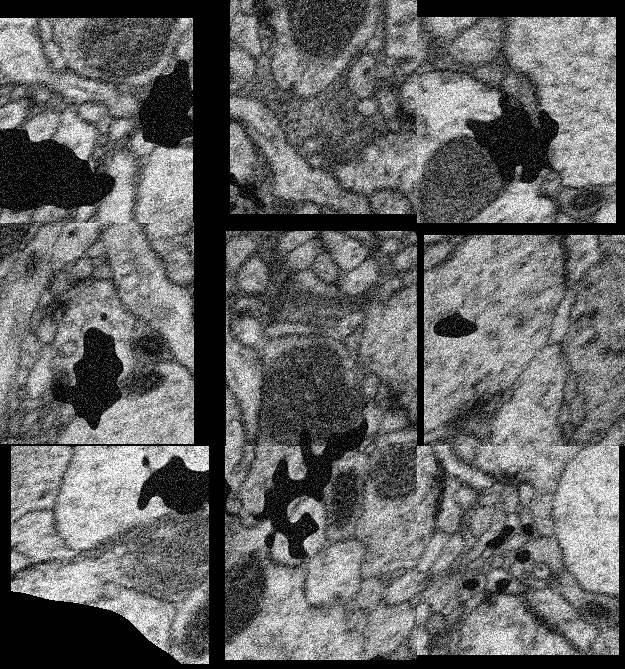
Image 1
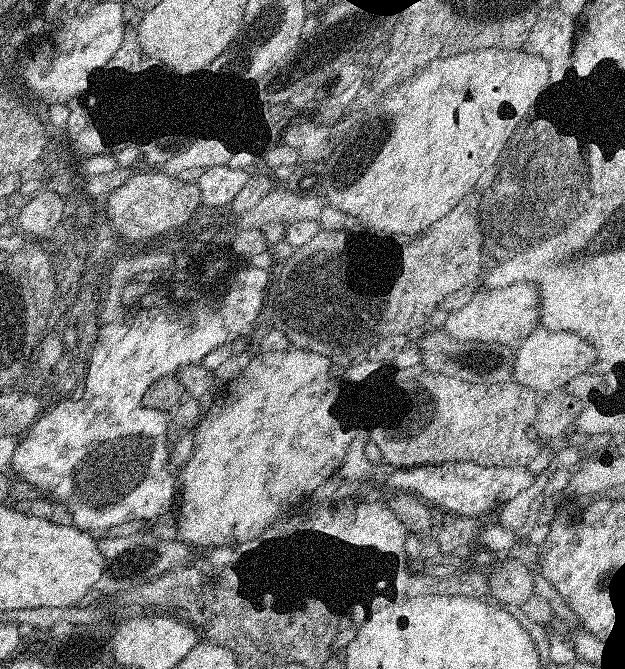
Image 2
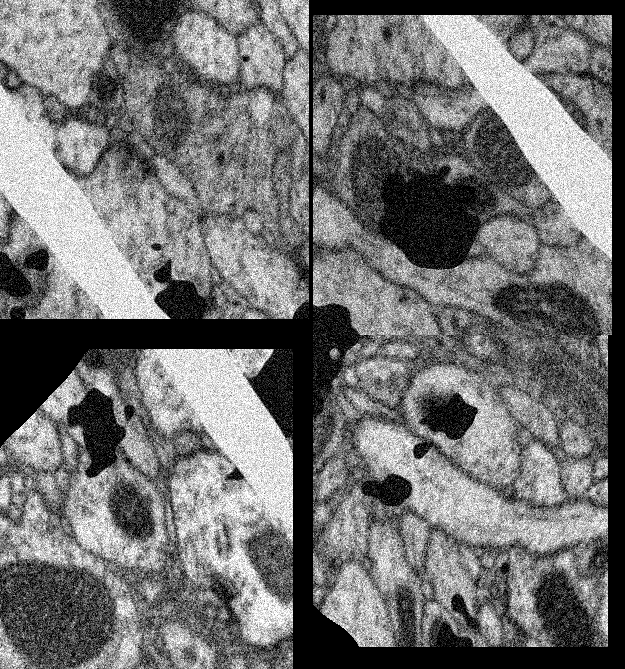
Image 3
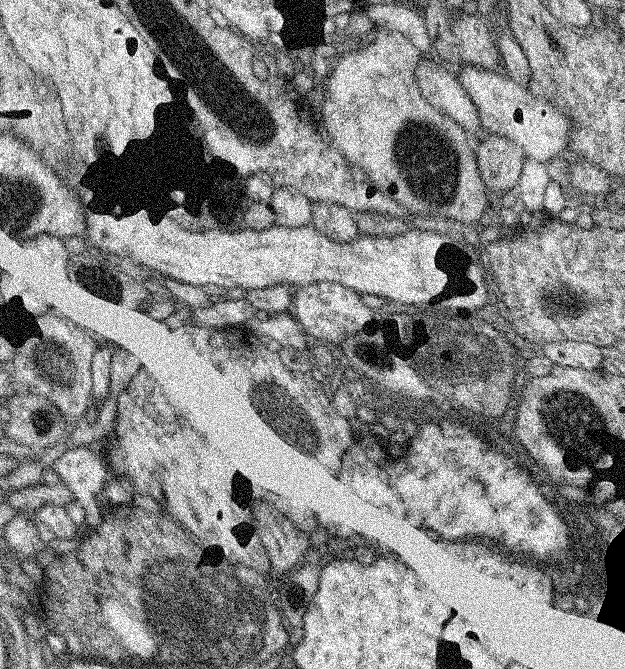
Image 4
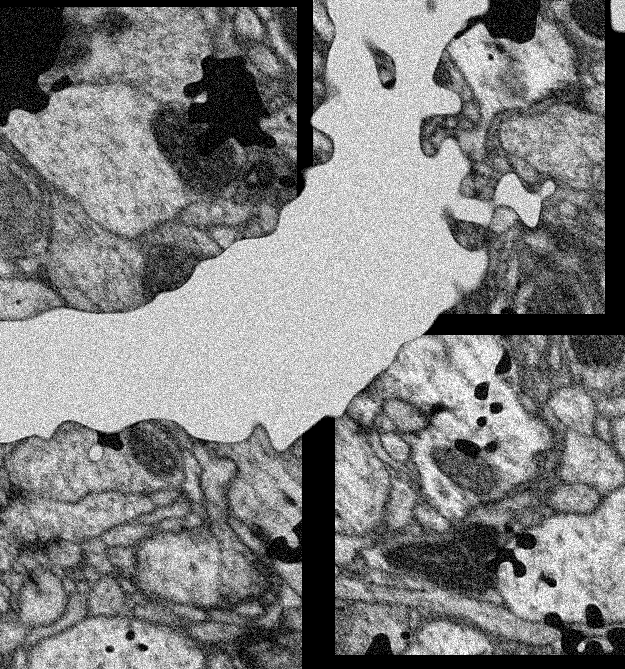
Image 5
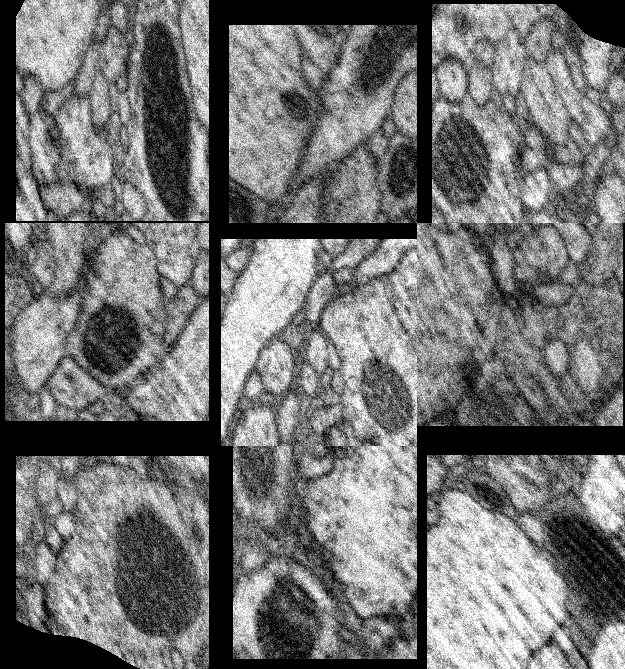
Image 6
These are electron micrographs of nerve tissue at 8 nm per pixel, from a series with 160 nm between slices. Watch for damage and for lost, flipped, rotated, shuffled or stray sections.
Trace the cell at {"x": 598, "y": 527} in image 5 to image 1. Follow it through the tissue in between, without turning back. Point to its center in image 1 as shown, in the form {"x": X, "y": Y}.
{"x": 585, "y": 41}

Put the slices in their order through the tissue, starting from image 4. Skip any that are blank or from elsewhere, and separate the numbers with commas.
4, 6, 3, 1, 2, 5

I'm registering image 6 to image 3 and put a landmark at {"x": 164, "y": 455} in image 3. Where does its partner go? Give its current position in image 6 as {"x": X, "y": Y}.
{"x": 357, "y": 612}

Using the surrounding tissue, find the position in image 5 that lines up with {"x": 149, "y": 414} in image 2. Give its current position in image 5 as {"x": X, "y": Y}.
{"x": 431, "y": 428}

